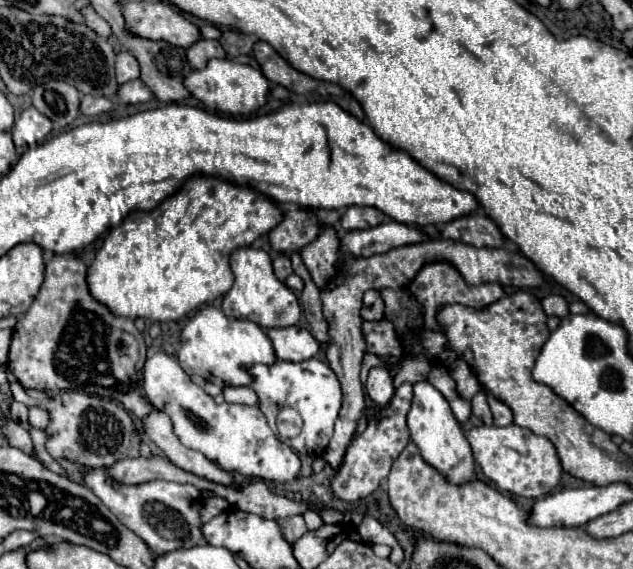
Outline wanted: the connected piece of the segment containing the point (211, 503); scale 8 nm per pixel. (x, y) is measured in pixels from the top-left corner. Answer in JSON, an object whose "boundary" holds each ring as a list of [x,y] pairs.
{"boundary":[[[213,496],[204,500],[204,506],[205,507],[201,507],[201,523],[207,523],[207,521],[213,519],[215,515],[223,513],[223,511],[229,507],[229,503],[221,497]]]}

